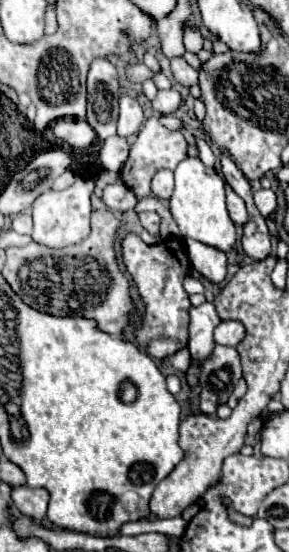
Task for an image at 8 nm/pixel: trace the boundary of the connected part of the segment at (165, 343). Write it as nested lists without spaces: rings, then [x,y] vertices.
[[[128,233],[122,239],[122,261],[126,265],[126,271],[132,275],[132,281],[136,283],[138,295],[146,305],[146,313],[134,331],[136,345],[140,345],[142,351],[156,359],[166,359],[184,349],[188,345],[190,299],[182,287],[182,281],[188,275],[200,279],[186,257],[184,245],[178,239],[166,239],[156,245],[146,245],[138,235]]]

